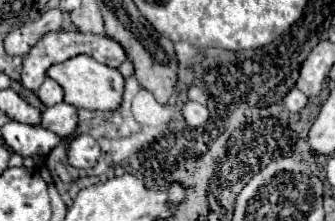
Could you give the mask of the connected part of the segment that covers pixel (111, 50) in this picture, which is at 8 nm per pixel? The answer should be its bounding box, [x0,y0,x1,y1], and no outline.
[22,30,126,90]

